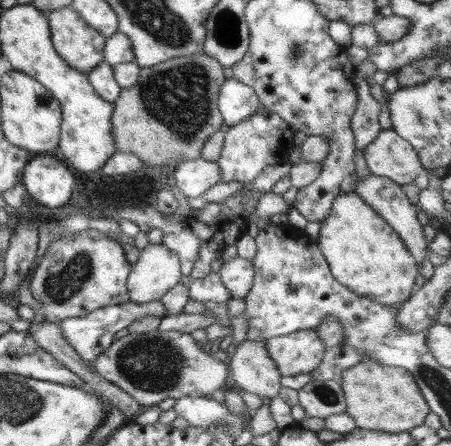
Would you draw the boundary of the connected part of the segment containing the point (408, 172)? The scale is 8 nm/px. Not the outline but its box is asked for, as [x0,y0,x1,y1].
[363,128,425,186]

